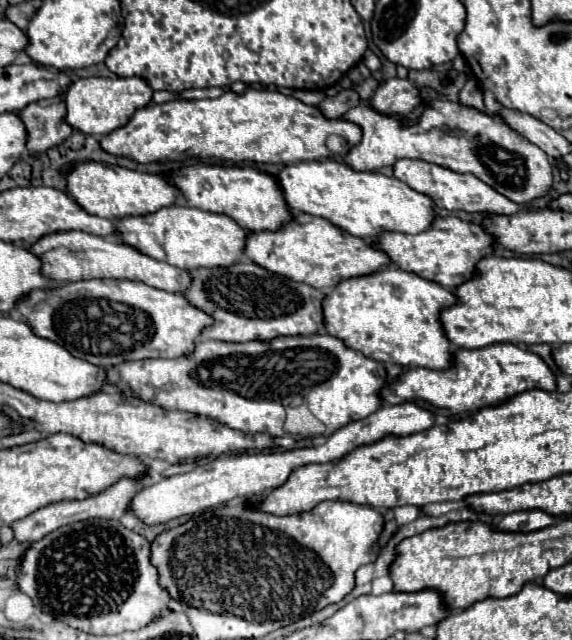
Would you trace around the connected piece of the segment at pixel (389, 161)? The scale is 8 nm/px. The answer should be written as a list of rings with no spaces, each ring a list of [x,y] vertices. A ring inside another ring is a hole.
[[[433,100],[425,106],[419,124],[405,128],[401,126],[401,116],[383,116],[365,104],[355,106],[341,118],[357,124],[363,132],[361,142],[343,158],[353,170],[369,172],[393,166],[399,158],[419,158],[461,174],[475,174],[515,204],[529,204],[551,192],[553,166],[547,154],[511,130],[497,114],[483,114],[451,100]]]

